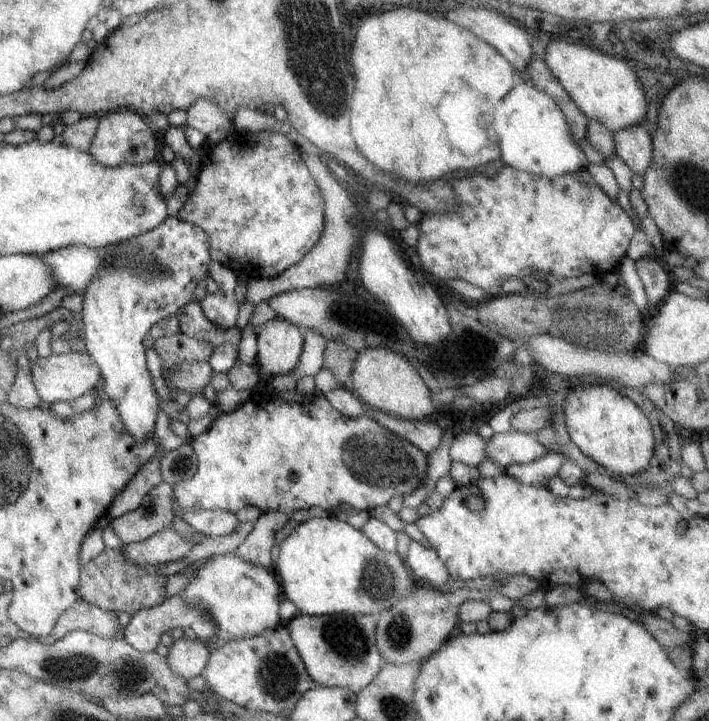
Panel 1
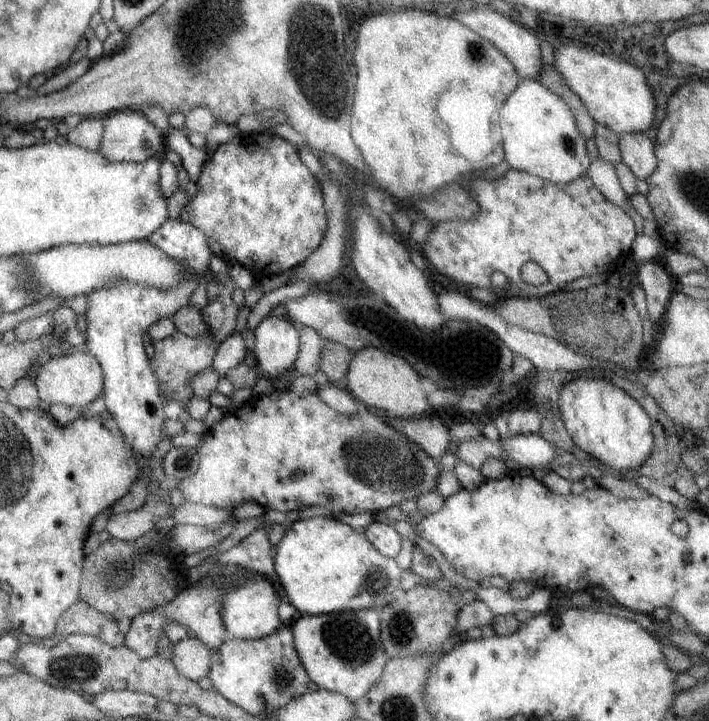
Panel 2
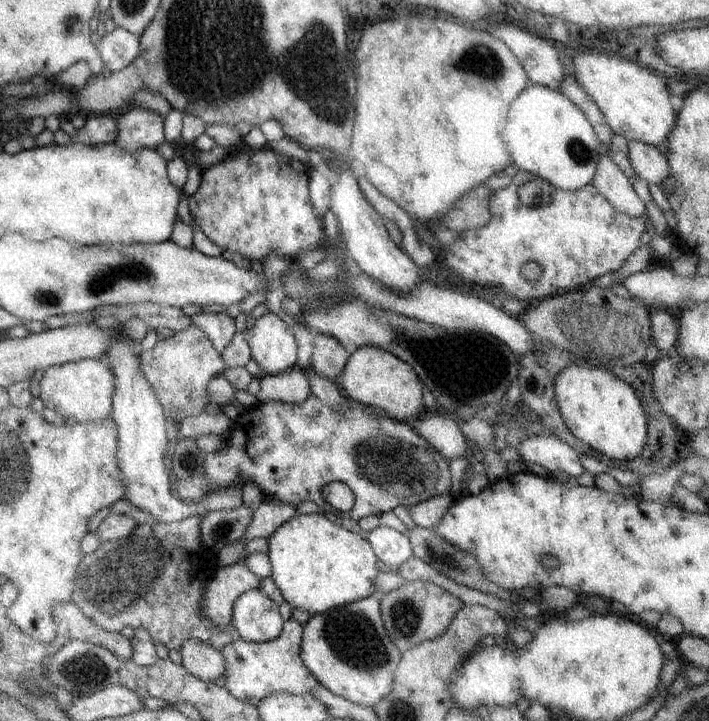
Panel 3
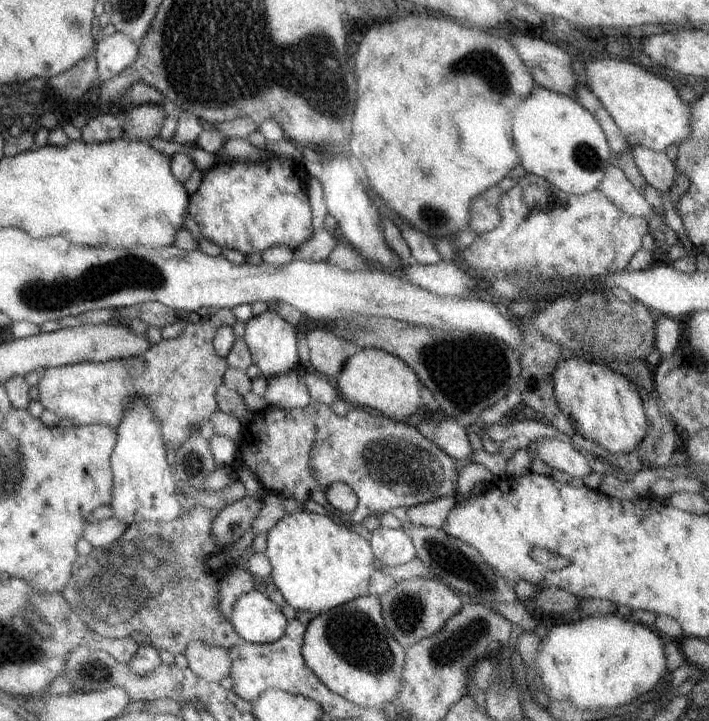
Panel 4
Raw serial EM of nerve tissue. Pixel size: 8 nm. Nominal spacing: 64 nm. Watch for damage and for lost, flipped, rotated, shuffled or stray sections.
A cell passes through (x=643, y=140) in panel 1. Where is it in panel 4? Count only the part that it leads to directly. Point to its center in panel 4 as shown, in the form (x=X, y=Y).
(x=658, y=170)

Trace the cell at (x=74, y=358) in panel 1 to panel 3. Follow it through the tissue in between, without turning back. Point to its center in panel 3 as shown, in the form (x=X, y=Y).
(x=82, y=389)

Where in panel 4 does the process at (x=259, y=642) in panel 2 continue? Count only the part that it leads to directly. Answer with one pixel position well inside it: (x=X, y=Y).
(x=255, y=668)

